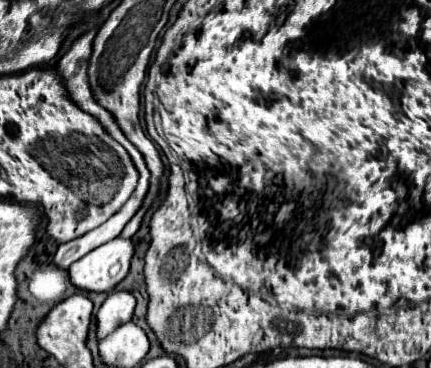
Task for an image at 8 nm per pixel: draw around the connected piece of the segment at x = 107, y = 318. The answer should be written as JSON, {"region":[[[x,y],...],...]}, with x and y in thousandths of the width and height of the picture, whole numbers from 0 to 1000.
{"region":[[[262,791],[239,818],[230,851],[225,851],[225,916],[239,921],[258,899],[267,899],[276,883],[304,872],[313,845],[313,807],[304,791]]]}

